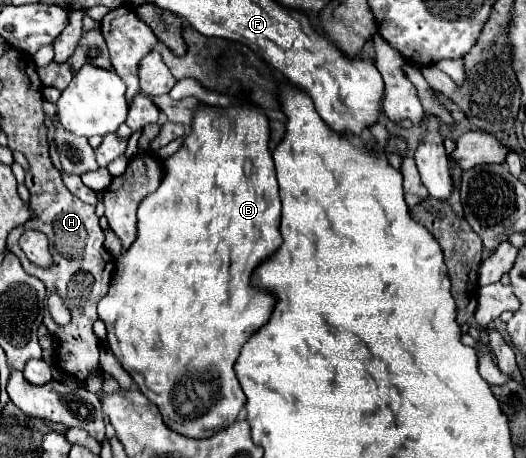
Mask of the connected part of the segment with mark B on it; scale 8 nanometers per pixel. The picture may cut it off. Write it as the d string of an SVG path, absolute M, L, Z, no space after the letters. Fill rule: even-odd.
M201 106L195 110L195 120L193 120L193 132L185 136L183 146L165 160L165 174L161 180L161 186L143 198L139 204L139 234L137 240L125 250L115 264L109 292L99 300L97 304L97 314L107 326L107 344L121 362L121 366L131 374L139 390L153 402L157 404L163 422L177 434L187 436L187 438L209 438L221 428L227 428L233 424L237 418L239 410L245 404L245 394L239 386L239 380L235 376L233 364L239 356L241 346L255 334L255 330L261 326L261 322L267 322L273 310L273 296L265 292L257 292L249 286L249 276L253 268L263 262L267 256L271 256L279 244L281 244L281 234L279 234L279 218L281 218L281 200L279 200L279 186L275 180L275 166L271 160L271 152L267 148L269 142L269 124L267 116L257 110L257 108L211 108L211 106ZM209 384L215 384L213 390L209 390Z

